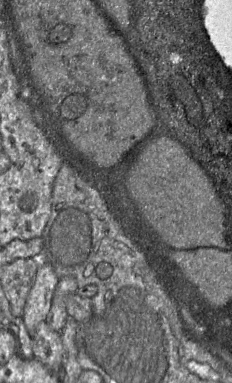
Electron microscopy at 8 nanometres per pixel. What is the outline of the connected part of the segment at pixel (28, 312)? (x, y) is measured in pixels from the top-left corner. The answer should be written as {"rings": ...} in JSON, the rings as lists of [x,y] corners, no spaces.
{"rings":[[[39,259],[36,277],[22,315],[30,337],[34,336],[37,326],[46,320],[58,281],[59,277],[53,267]]]}

